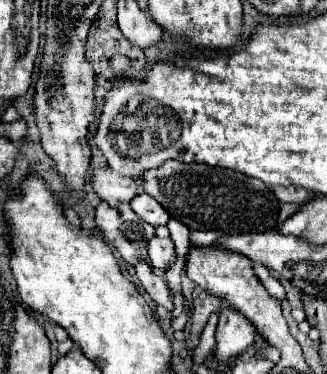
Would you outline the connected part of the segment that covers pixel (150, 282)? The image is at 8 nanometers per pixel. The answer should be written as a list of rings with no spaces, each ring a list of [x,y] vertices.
[[[139,263],[139,265],[135,267],[135,271],[137,271],[137,277],[139,277],[141,285],[145,287],[145,291],[149,293],[149,297],[151,297],[157,305],[161,305],[161,307],[165,307],[165,309],[175,309],[169,285],[167,285],[161,277],[157,277],[157,275],[151,271],[149,265]]]

